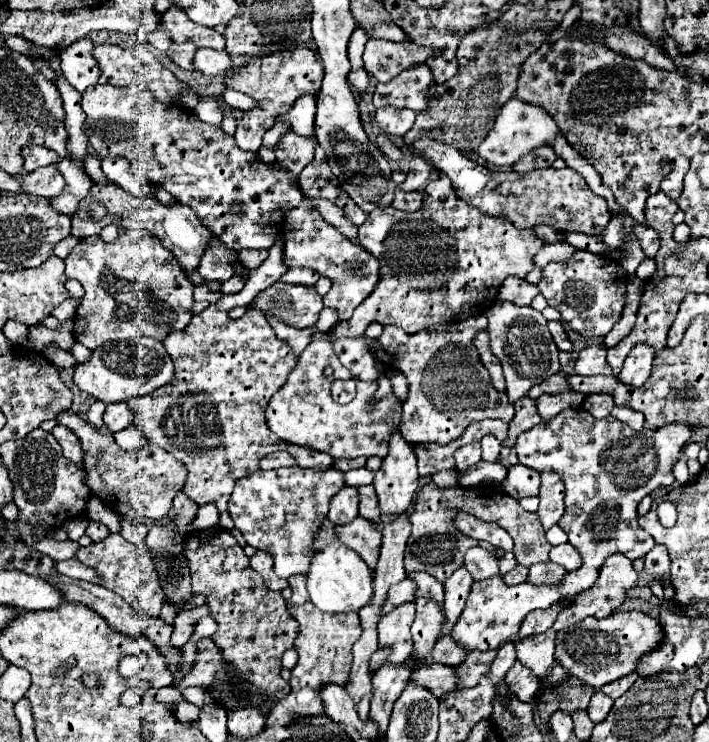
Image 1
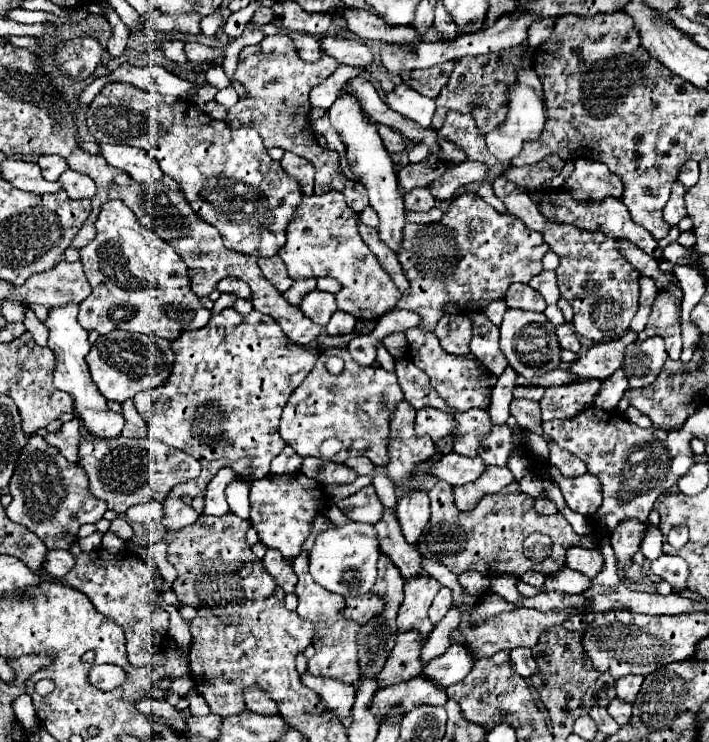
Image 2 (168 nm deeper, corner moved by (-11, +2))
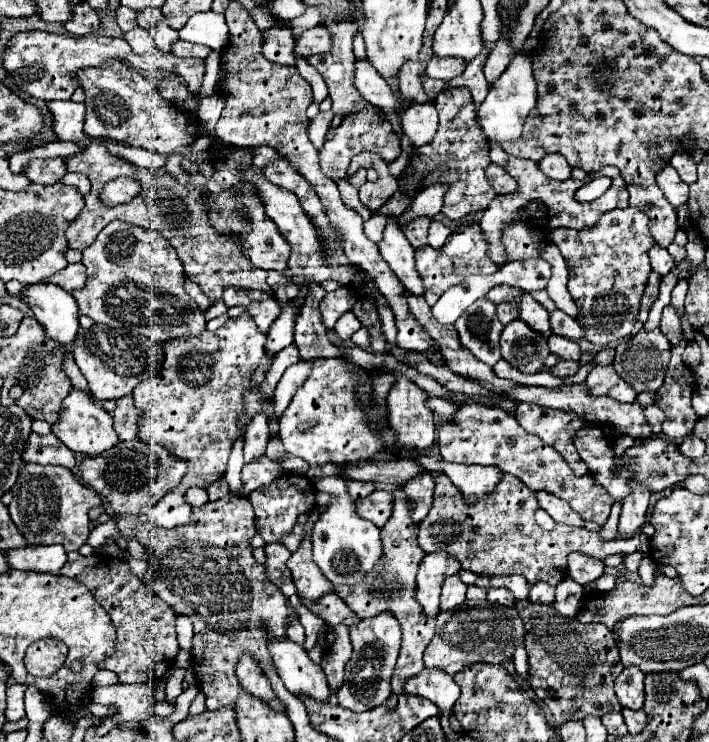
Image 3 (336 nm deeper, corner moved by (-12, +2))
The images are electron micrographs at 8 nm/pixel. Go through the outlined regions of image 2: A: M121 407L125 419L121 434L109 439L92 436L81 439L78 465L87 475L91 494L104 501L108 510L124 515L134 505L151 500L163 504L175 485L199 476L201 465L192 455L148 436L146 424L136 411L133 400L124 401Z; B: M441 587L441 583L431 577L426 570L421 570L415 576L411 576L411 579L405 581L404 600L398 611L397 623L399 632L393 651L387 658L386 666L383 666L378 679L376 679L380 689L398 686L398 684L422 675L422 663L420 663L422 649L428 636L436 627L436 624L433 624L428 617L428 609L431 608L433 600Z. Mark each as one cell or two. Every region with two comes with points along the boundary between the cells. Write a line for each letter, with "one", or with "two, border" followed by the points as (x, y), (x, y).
A: two, border (120, 434), (134, 438), (147, 436)
B: two, border (399, 632), (413, 627), (427, 636)

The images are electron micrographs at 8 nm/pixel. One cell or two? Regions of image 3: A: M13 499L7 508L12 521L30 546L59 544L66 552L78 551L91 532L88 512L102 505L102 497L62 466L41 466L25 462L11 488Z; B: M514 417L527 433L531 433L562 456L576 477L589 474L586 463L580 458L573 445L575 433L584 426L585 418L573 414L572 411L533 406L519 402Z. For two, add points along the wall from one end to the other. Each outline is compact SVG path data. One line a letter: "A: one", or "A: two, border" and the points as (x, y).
A: one
B: one

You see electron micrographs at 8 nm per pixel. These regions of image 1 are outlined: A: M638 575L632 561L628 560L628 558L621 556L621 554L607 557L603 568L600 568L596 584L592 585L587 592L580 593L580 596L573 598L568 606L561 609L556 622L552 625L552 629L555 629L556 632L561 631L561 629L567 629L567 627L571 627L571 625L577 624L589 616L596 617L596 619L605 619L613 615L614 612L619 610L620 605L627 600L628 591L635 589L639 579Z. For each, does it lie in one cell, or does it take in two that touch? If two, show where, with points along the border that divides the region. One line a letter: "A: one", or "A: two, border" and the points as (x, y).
A: one

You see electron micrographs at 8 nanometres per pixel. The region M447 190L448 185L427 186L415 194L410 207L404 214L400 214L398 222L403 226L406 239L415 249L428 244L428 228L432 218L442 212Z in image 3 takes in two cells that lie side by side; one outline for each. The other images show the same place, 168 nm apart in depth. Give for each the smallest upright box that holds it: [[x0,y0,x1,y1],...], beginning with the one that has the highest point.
[[399,184,449,226],[403,216,432,249]]

